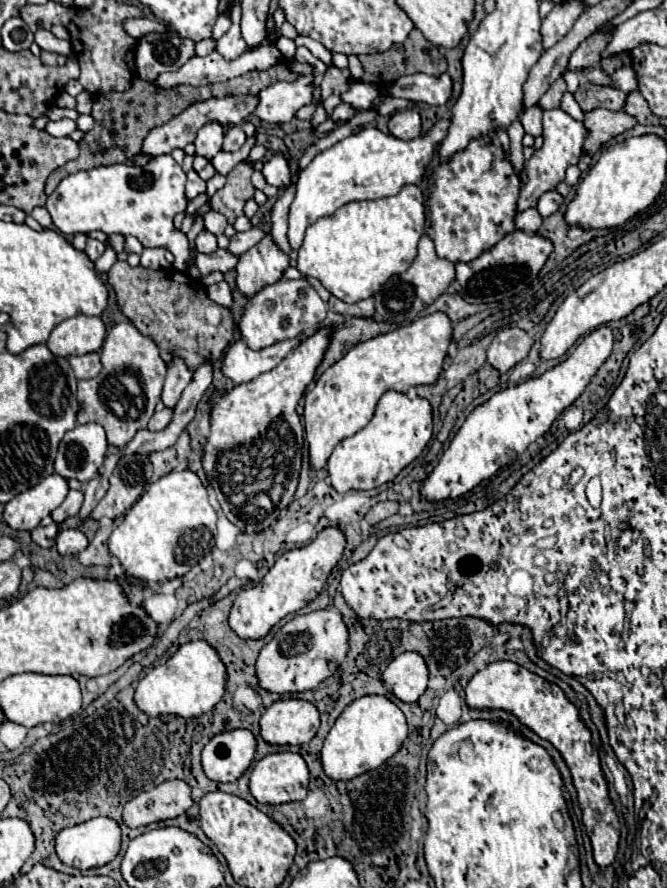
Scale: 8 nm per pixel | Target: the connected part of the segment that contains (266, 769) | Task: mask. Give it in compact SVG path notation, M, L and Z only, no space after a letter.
M280 751L256 763L250 775L250 793L258 803L280 805L302 801L308 791L308 767L300 753Z

